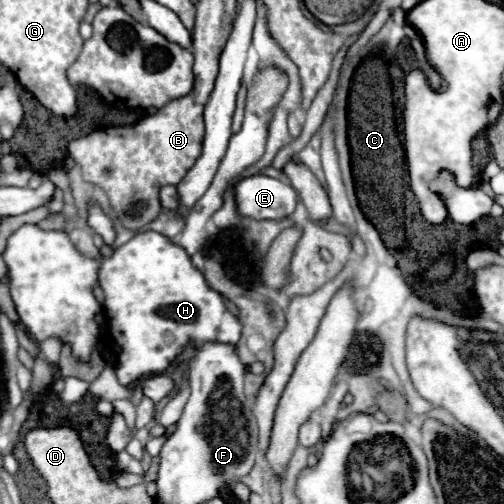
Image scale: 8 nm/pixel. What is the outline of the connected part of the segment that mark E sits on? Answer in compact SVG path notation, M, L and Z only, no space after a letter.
M250 176L234 186L236 210L244 218L282 220L296 208L296 190L270 176Z

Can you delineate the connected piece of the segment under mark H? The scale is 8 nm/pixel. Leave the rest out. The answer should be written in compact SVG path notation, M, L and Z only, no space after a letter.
M154 230L138 232L130 242L116 248L110 258L102 260L100 288L106 294L104 308L108 318L108 330L118 352L118 362L114 370L120 384L130 384L138 378L164 372L170 362L180 354L182 346L190 340L194 340L196 344L204 340L236 344L242 336L240 320L224 306L222 296L208 288L202 272L192 266L186 250Z

